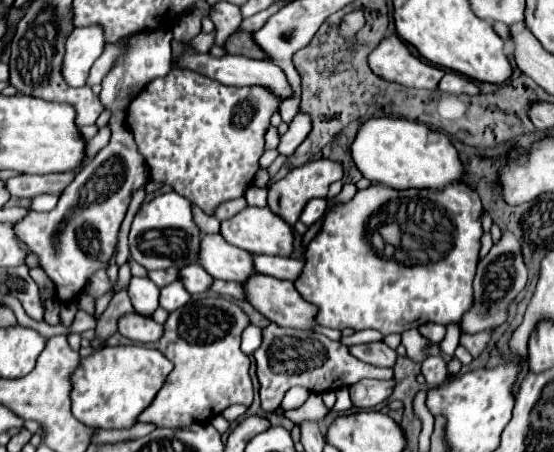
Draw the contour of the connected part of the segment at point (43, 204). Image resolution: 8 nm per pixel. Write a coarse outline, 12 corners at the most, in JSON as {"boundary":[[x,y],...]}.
{"boundary":[[35,195],[31,211],[51,211],[59,201],[57,195]]}

